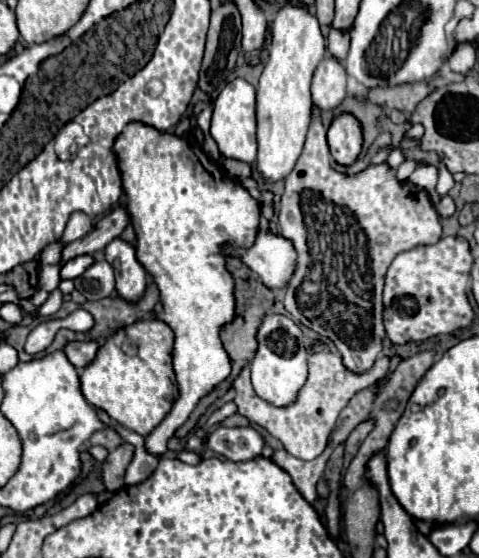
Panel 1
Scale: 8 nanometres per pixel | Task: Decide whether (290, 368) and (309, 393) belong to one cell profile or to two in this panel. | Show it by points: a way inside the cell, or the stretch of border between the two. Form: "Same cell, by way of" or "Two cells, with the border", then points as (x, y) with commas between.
Two cells, with the border (264, 399), (277, 407), (293, 403), (297, 398), (299, 389), (303, 387), (307, 380), (308, 356), (310, 353)

